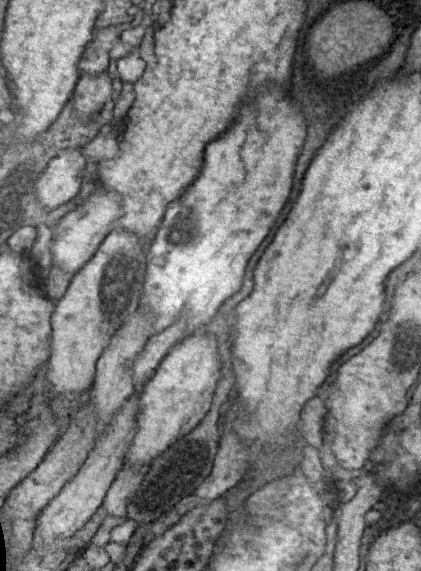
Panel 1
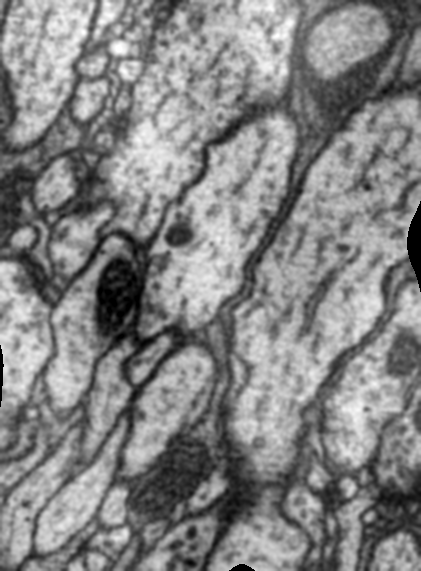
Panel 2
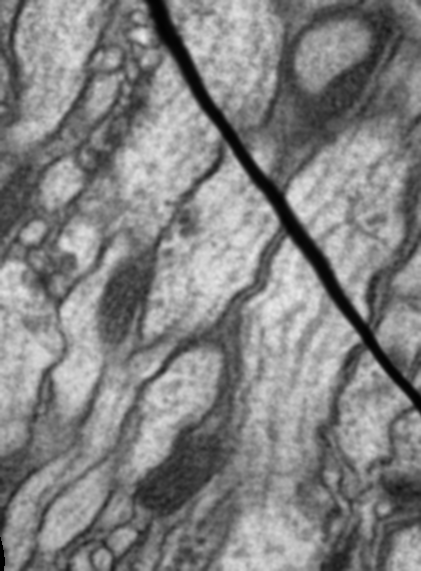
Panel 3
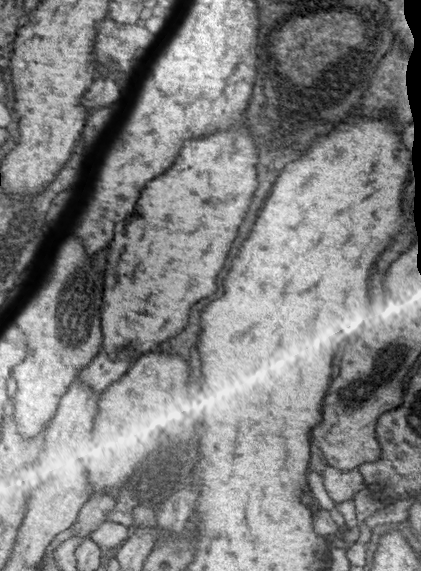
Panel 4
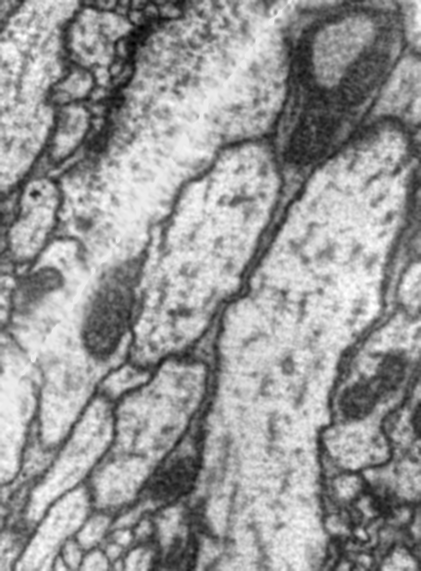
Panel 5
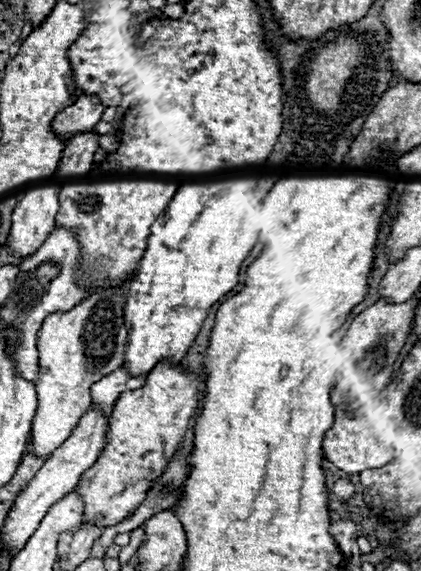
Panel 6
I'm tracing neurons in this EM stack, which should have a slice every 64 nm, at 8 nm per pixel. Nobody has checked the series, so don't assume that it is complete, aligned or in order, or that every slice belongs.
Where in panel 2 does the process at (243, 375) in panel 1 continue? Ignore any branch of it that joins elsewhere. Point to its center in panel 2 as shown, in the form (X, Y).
(320, 289)

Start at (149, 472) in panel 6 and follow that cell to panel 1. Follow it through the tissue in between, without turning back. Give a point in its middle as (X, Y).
(181, 395)

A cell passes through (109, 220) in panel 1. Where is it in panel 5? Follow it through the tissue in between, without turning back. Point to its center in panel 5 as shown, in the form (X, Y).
(59, 290)

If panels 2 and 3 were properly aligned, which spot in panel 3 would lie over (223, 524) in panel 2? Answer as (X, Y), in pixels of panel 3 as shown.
(235, 517)

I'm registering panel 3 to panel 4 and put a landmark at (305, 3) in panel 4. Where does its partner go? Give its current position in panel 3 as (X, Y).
(319, 17)

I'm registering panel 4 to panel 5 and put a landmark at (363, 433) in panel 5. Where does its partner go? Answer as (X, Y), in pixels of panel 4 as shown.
(357, 430)

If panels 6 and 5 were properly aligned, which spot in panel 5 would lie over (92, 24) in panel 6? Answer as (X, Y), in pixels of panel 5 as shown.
(80, 5)

